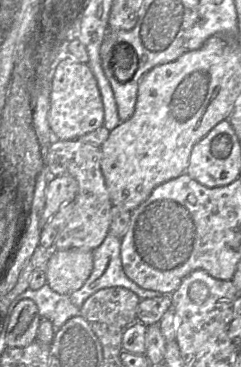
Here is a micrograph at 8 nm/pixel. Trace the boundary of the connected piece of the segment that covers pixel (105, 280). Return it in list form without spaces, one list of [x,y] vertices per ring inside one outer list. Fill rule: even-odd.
[[[108,232],[93,253],[93,269],[83,286],[69,295],[70,301],[81,308],[85,300],[100,289],[120,286],[133,291],[140,299],[161,296],[159,291],[148,290],[130,280],[122,267],[121,239]]]

